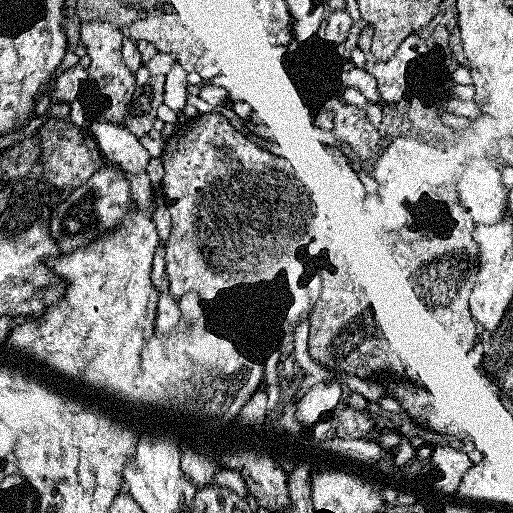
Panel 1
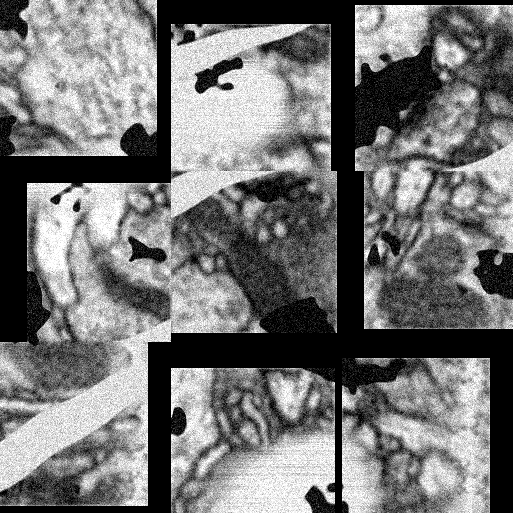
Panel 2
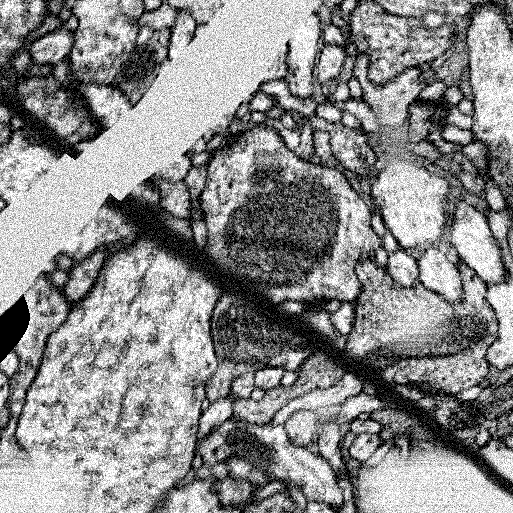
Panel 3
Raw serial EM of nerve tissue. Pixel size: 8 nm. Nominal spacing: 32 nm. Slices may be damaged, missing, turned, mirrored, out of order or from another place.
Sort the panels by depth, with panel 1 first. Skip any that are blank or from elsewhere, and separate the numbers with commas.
1, 3, 2

